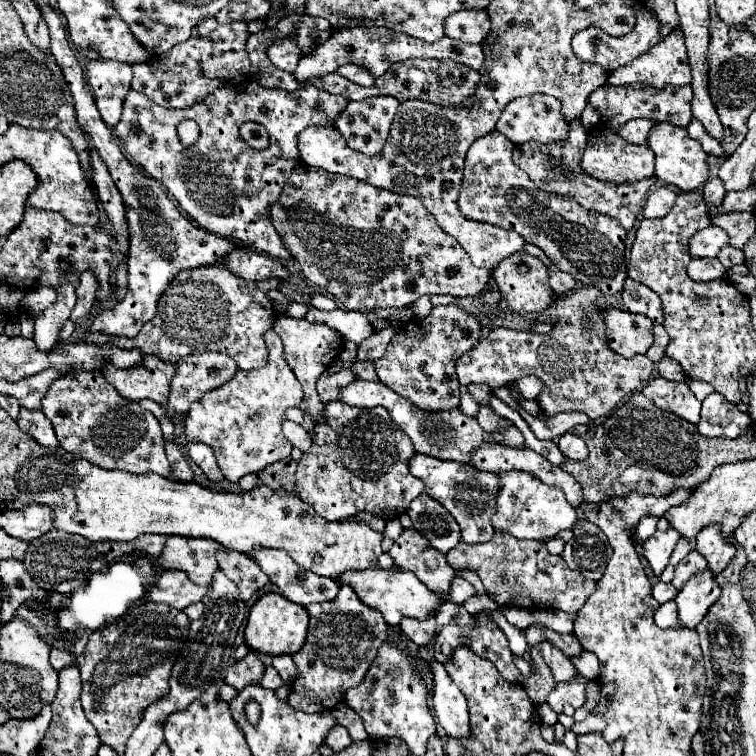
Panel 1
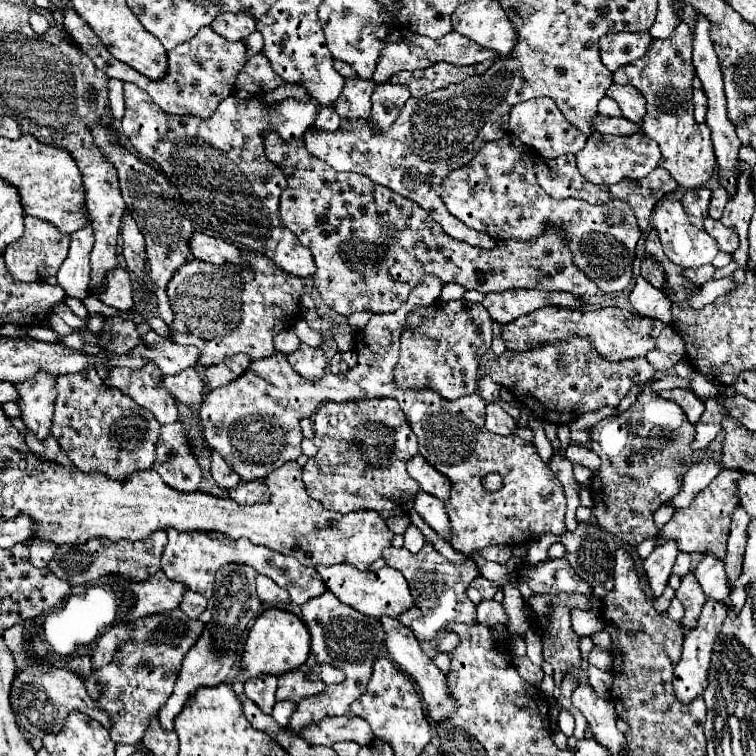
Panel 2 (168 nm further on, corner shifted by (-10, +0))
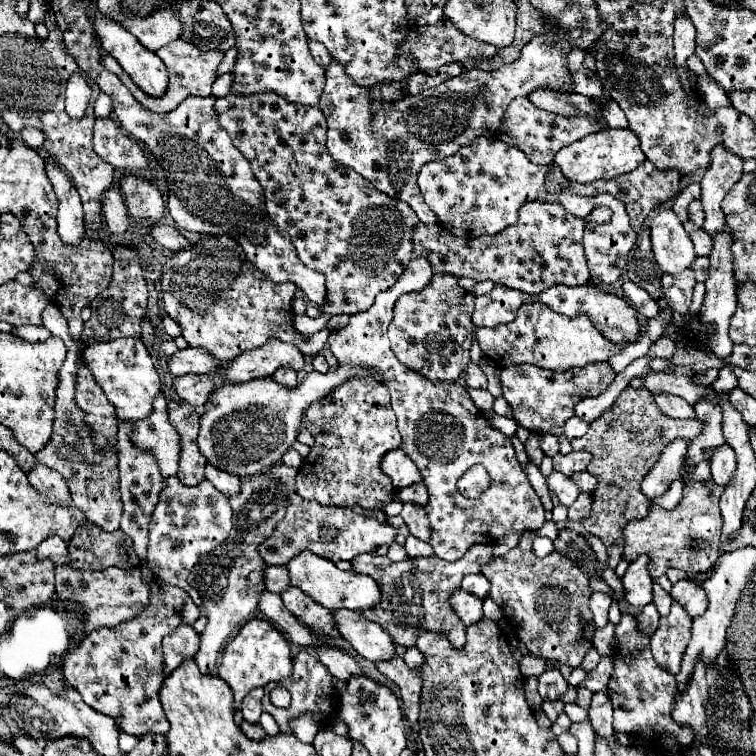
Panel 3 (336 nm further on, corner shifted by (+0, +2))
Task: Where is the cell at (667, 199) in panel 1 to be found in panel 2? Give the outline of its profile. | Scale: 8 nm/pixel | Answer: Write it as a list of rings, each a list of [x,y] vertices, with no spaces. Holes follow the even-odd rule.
[[[664,199],[664,201],[656,207],[652,219],[654,219],[654,229],[658,231],[658,237],[660,237],[660,243],[662,243],[662,251],[664,251],[664,255],[666,255],[672,263],[676,263],[676,265],[680,265],[680,267],[684,267],[684,269],[688,269],[688,267],[696,269],[696,267],[702,267],[702,265],[710,263],[710,261],[716,257],[716,253],[718,253],[716,241],[714,241],[706,231],[694,227],[694,225],[688,221],[688,217],[686,217],[684,207],[682,207],[680,201]]]

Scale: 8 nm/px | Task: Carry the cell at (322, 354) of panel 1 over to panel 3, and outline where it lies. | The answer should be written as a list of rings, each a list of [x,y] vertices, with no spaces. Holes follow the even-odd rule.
[[[280,367],[280,369],[276,369],[276,373],[272,377],[276,377],[276,381],[286,385],[286,387],[298,385],[298,371],[292,369],[292,367]]]

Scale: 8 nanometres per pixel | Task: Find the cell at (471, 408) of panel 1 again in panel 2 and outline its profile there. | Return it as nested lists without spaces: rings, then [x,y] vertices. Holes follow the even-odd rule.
[[[488,403],[486,407],[486,429],[498,435],[512,435],[516,431],[516,421],[498,405]]]

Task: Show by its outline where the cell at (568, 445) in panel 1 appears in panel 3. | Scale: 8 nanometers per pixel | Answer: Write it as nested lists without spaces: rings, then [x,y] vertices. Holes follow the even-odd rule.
[[[572,451],[568,455],[558,453],[554,457],[554,469],[560,473],[566,473],[566,475],[572,475],[576,471],[584,471],[588,467],[590,459],[592,459],[592,455],[588,451],[578,451],[578,453]]]

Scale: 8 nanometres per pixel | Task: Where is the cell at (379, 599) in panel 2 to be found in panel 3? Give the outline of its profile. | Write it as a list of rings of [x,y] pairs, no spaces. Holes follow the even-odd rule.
[[[300,553],[288,563],[288,571],[292,577],[292,585],[300,587],[304,593],[310,593],[316,601],[322,601],[324,607],[336,611],[336,609],[354,609],[354,611],[366,611],[376,605],[380,605],[380,585],[376,585],[376,579],[364,573],[354,571],[340,571],[332,561],[318,557],[314,553]]]

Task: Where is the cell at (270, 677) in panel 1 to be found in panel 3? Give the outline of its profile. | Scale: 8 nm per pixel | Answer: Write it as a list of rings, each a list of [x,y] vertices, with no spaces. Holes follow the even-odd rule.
[[[298,653],[296,657],[294,657],[294,671],[292,671],[292,675],[288,677],[288,679],[284,679],[282,681],[282,685],[290,691],[290,695],[292,695],[292,703],[290,703],[290,707],[288,709],[280,709],[280,707],[274,707],[272,703],[270,703],[270,691],[276,687],[276,683],[272,683],[272,685],[268,685],[268,687],[264,687],[264,699],[262,699],[262,707],[264,707],[264,711],[268,711],[274,719],[276,719],[276,723],[280,725],[280,731],[282,733],[288,733],[288,721],[290,721],[290,717],[298,717],[300,713],[306,713],[306,711],[312,711],[312,713],[328,713],[328,721],[332,719],[332,717],[336,717],[336,709],[338,709],[338,703],[340,703],[340,695],[338,695],[338,691],[332,687],[332,683],[330,683],[330,679],[332,679],[332,675],[328,673],[328,669],[316,659],[316,657],[312,657],[312,655],[308,655],[308,653]]]

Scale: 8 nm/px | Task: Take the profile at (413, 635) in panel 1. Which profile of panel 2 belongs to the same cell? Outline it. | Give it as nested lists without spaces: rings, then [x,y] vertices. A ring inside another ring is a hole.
[[[426,541],[422,551],[416,555],[404,547],[402,549],[388,547],[386,551],[382,551],[382,559],[386,561],[386,565],[398,569],[408,581],[408,587],[414,595],[414,607],[398,615],[398,621],[406,625],[420,643],[436,639],[436,635],[452,621],[464,623],[464,625],[476,623],[476,605],[470,603],[466,589],[472,583],[472,579],[480,575],[480,569],[470,557],[462,565],[450,563],[432,547],[430,541]]]

